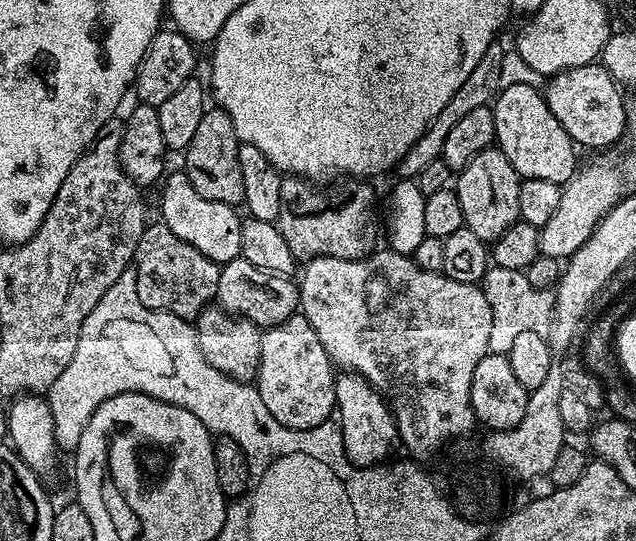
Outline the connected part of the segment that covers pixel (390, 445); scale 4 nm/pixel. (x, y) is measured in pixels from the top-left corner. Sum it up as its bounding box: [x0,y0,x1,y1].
[334,372,399,467]

